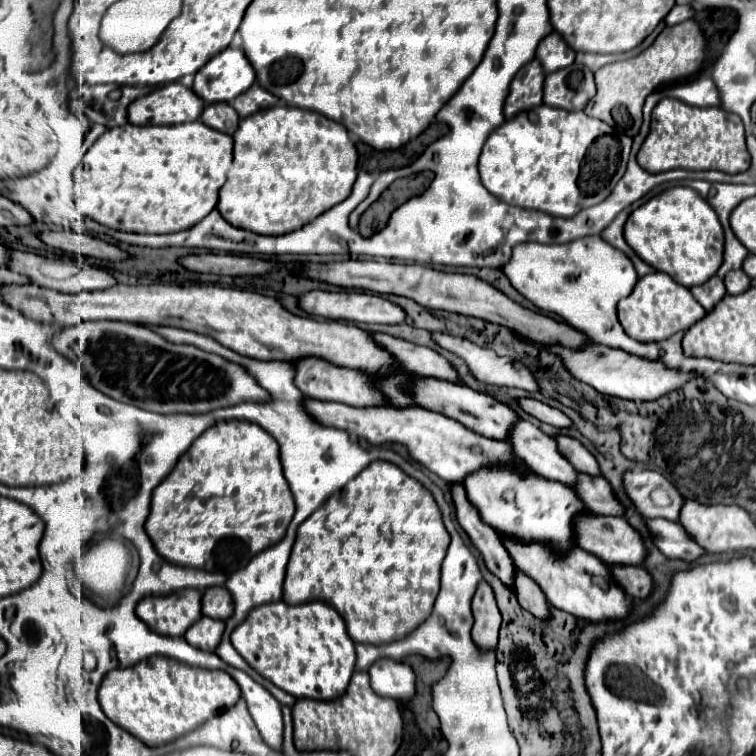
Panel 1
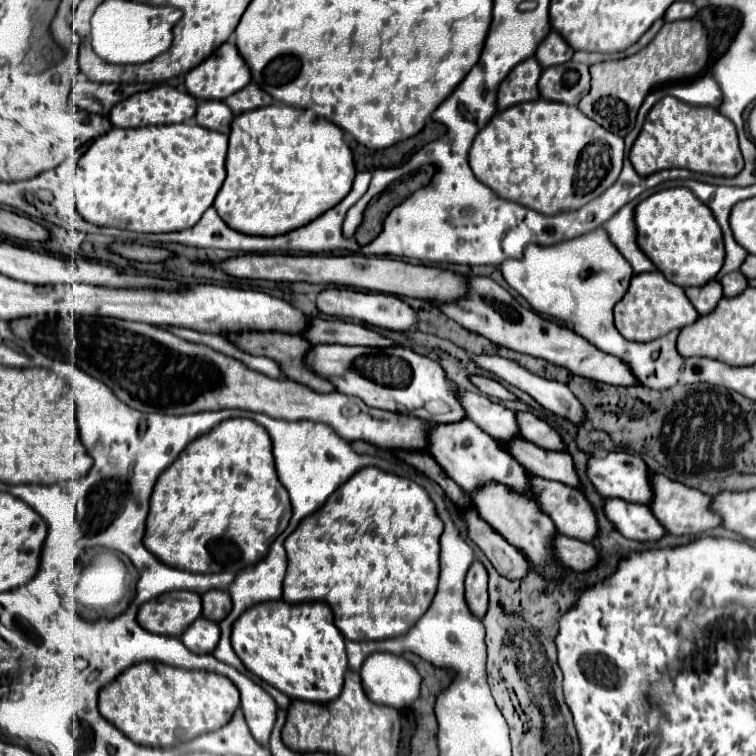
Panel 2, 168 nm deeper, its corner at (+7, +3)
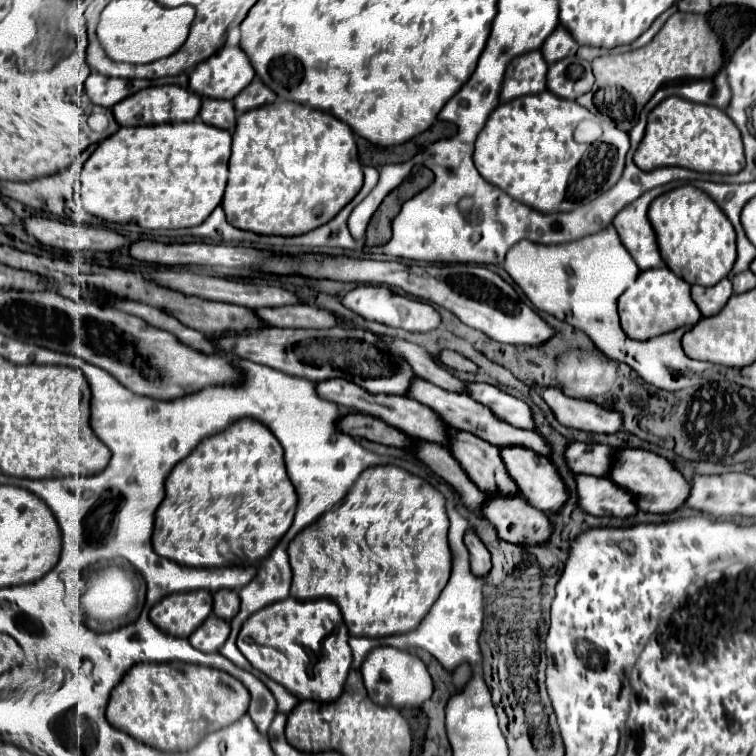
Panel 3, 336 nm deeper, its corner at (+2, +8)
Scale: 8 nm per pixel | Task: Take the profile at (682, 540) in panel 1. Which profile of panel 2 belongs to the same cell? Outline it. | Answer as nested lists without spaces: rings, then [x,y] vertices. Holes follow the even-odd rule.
[[[607,499],[605,515],[627,539],[635,539],[641,543],[657,543],[667,535],[667,529],[645,505],[625,503],[623,499]]]

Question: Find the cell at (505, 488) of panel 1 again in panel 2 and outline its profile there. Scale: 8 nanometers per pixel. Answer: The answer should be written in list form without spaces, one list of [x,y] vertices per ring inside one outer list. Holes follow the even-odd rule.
[[[465,419],[463,423],[451,423],[451,425],[435,425],[433,427],[433,453],[431,453],[441,469],[467,493],[475,495],[483,485],[487,483],[501,483],[507,489],[511,489],[517,495],[533,499],[533,473],[529,473],[509,451],[501,447],[491,435],[481,431],[473,421]]]

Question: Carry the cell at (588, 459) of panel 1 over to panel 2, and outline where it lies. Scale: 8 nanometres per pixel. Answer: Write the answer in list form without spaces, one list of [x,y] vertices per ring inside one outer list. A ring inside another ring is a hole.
[[[517,413],[517,419],[521,419],[521,435],[525,435],[527,441],[547,451],[567,451],[567,445],[561,439],[561,435],[545,421],[537,419],[531,413]]]

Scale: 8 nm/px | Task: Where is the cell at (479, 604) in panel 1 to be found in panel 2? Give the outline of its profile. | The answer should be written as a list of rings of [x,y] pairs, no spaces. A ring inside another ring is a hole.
[[[475,561],[467,573],[465,579],[465,599],[471,609],[471,613],[479,619],[485,617],[487,613],[487,571],[485,567]]]

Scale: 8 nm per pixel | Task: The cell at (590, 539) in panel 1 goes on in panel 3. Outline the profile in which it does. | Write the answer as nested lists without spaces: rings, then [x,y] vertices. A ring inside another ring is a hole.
[[[504,446],[500,450],[500,458],[502,458],[510,478],[518,486],[520,494],[526,498],[526,502],[530,502],[534,508],[538,508],[542,512],[550,512],[550,510],[560,510],[562,508],[562,504],[568,498],[568,492],[566,492],[566,486],[562,484],[558,472],[556,472],[554,464],[546,456],[536,454],[534,450],[524,448],[524,446]]]

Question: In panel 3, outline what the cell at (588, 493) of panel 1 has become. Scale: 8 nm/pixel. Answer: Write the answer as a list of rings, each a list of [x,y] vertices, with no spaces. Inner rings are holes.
[[[414,376],[414,378],[412,378],[410,390],[408,390],[408,398],[418,400],[420,404],[432,408],[432,410],[438,414],[438,418],[442,418],[446,424],[458,426],[460,430],[470,430],[472,434],[478,434],[478,438],[486,438],[488,442],[494,442],[494,446],[498,446],[498,448],[506,446],[506,442],[518,442],[518,444],[522,444],[522,446],[530,446],[530,450],[538,450],[538,454],[550,456],[550,446],[548,446],[548,442],[546,442],[540,434],[536,434],[534,430],[514,428],[514,426],[510,426],[508,422],[498,420],[490,410],[486,410],[486,406],[474,402],[472,398],[468,398],[468,396],[464,396],[464,394],[458,394],[458,392],[444,390],[444,388],[432,384],[432,382],[428,382],[428,380],[420,378],[420,376]]]

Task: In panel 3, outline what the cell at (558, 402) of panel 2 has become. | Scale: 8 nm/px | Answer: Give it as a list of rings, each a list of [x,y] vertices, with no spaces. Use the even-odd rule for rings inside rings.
[[[554,388],[542,390],[544,402],[552,408],[560,424],[576,430],[596,432],[596,434],[614,434],[622,430],[622,414],[616,410],[602,408],[596,402],[574,402],[566,394],[558,394]]]

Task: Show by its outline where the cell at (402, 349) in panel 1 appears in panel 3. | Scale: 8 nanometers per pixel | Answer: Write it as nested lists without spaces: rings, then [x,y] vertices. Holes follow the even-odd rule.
[[[298,304],[298,306],[280,306],[280,308],[260,308],[254,310],[256,318],[268,326],[338,326],[330,314],[322,314],[316,306]]]

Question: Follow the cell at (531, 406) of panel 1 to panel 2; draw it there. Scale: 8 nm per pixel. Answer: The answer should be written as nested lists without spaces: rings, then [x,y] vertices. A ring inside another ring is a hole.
[[[471,377],[471,381],[473,381],[473,385],[479,387],[481,393],[485,393],[485,395],[489,395],[489,397],[497,397],[497,399],[503,399],[503,401],[517,401],[517,397],[515,397],[511,391],[507,391],[507,389],[505,389],[499,381],[495,381],[495,379]]]

